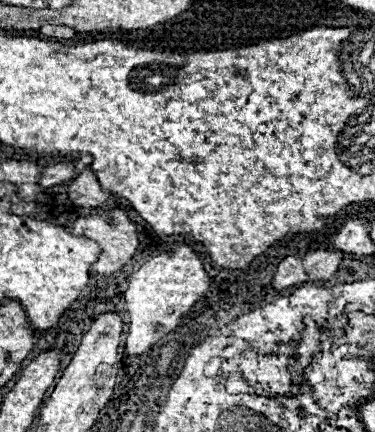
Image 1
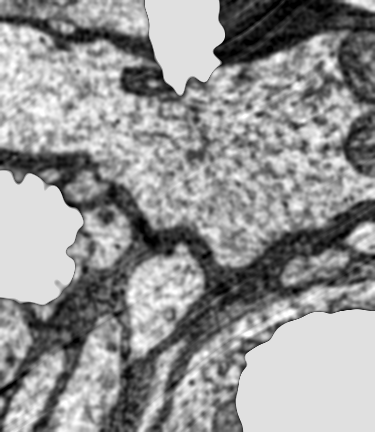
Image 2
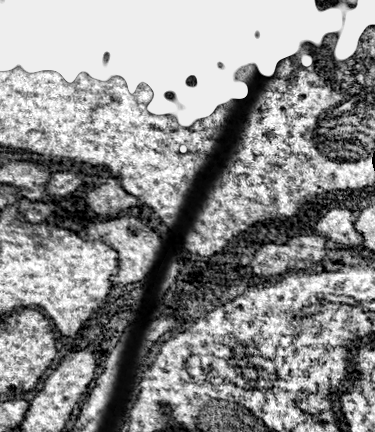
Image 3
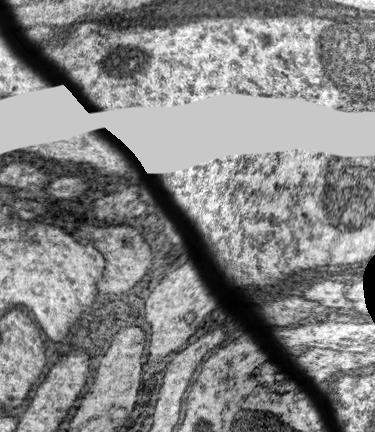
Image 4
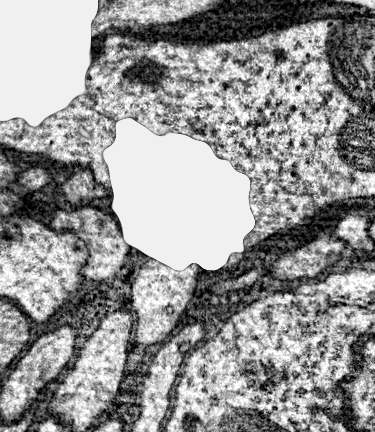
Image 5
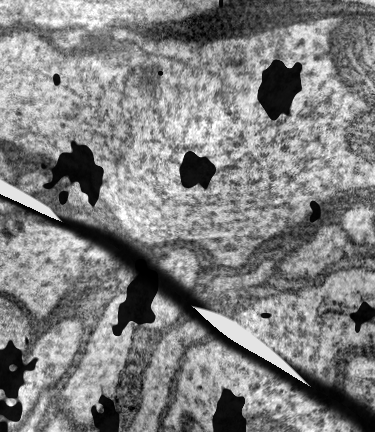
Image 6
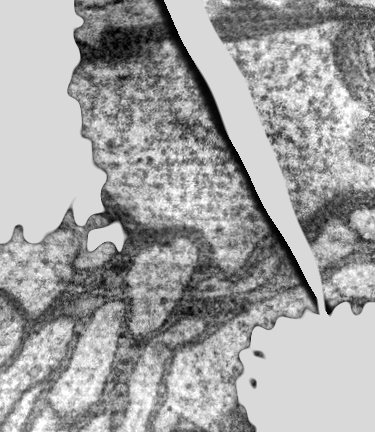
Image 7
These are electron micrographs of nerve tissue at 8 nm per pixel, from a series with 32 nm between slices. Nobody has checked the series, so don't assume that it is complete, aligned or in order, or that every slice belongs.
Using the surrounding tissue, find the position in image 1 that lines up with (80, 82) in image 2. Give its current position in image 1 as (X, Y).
(82, 83)

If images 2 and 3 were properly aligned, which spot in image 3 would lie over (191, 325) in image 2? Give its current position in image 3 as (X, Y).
(166, 311)

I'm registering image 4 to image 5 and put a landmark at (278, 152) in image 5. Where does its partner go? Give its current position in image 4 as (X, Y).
(260, 192)

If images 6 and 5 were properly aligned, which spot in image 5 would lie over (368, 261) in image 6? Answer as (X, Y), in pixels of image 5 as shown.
(366, 262)

